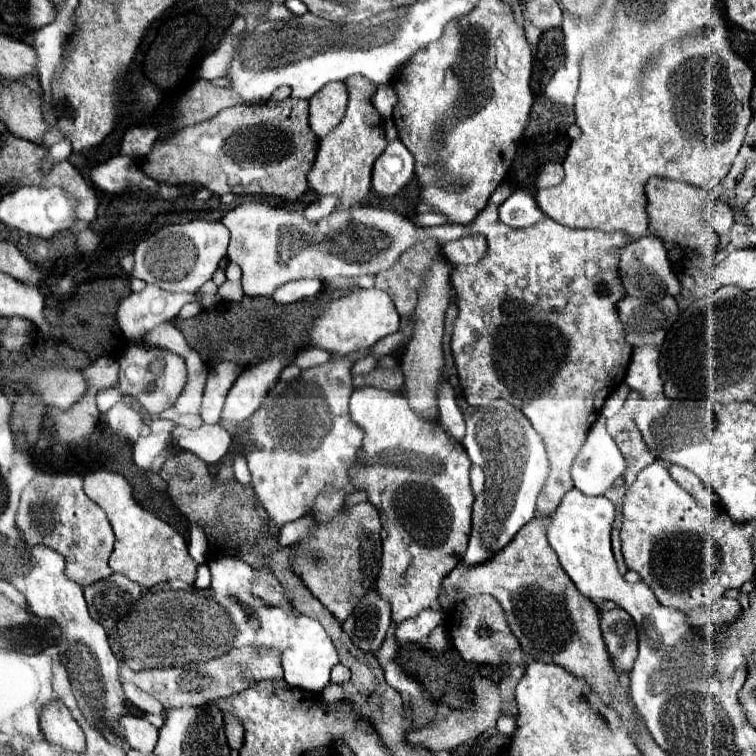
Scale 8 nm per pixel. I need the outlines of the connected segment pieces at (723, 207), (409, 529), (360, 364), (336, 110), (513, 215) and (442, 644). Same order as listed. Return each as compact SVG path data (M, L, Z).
M715 201L711 225L719 235L723 235L725 245L727 245L727 235L729 235L729 229L733 227L733 223L735 223L735 217L733 217L731 207L727 207L727 203L723 203L723 201Z
M359 387L351 395L351 419L365 429L363 453L351 467L357 489L365 489L383 519L387 537L383 541L383 567L377 579L379 595L391 605L391 619L401 623L419 611L433 607L441 593L443 577L463 559L471 533L473 493L469 485L471 461L463 445L443 431L437 423L423 423L401 393L379 387Z
M367 355L367 357L359 359L359 361L355 361L355 365L353 365L353 375L365 375L365 373L373 371L375 367L377 367L377 357Z
M329 83L323 87L323 91L315 93L309 99L309 125L311 131L323 139L327 133L331 133L343 119L347 109L349 93L345 83Z
M517 189L507 201L499 205L499 219L509 227L531 227L547 215L535 201L535 189Z
M443 625L435 627L435 629L431 631L431 635L429 635L429 643L431 643L431 647L437 649L437 651L447 649L447 647L449 647L449 633L447 633L447 629L445 629Z

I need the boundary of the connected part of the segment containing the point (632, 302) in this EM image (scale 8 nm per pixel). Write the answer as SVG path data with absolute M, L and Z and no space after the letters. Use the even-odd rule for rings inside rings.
M627 295L617 303L617 313L625 329L625 341L631 347L659 347L663 343L663 325L673 325L679 309L671 295L659 299L639 299Z

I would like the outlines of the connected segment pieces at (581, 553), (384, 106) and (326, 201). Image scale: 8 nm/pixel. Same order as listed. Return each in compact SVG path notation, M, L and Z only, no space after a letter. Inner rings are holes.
M579 489L567 491L555 513L551 515L551 525L547 531L547 539L555 553L559 555L559 563L565 569L565 573L571 577L571 581L577 585L577 589L589 597L589 599L609 599L615 601L619 607L623 607L637 625L639 631L639 643L663 643L663 647L671 647L671 643L679 643L687 631L699 631L687 623L687 615L679 609L661 605L651 587L647 587L643 581L639 583L627 583L619 571L617 563L611 551L611 527L615 521L615 505L603 497L589 497L583 495ZM671 631L679 635L679 639L671 639Z
M390 84L379 85L377 91L381 95L373 95L371 102L381 117L389 119L392 117L394 106L397 103L397 95Z
M325 195L325 197L319 197L315 203L311 203L303 211L303 215L305 215L305 219L317 223L317 221L325 219L329 213L333 213L333 209L335 209L335 197L333 195Z

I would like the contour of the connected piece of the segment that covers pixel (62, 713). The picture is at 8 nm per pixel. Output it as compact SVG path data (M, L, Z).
M53 701L41 713L41 731L45 739L67 751L85 751L85 733L61 701Z

